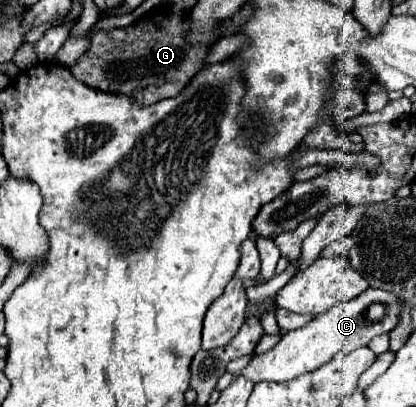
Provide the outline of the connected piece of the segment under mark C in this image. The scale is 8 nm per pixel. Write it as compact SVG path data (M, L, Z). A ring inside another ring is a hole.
M368 288L360 296L356 296L354 300L338 304L332 310L312 318L306 326L286 332L272 350L268 350L264 354L256 354L252 358L250 364L242 370L242 376L252 380L254 384L258 384L262 380L268 380L268 382L292 380L300 374L306 374L306 372L312 372L314 368L320 368L322 364L332 360L334 354L338 354L340 350L352 352L356 348L366 346L374 336L378 336L382 332L390 332L392 328L396 328L398 322L400 322L400 298L392 296L392 292L388 292L388 290ZM372 304L384 304L384 316L380 320L368 318L368 308Z

